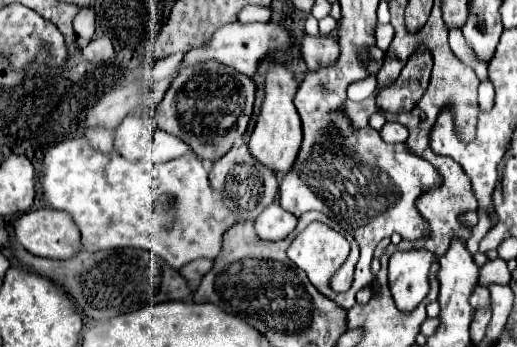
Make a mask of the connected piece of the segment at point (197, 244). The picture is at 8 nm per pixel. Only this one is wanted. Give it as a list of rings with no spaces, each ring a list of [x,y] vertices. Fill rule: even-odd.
[[[78,137],[62,141],[46,151],[40,185],[50,207],[72,215],[82,233],[82,247],[86,251],[138,247],[162,257],[172,269],[180,269],[200,257],[216,259],[224,231],[238,221],[238,215],[226,207],[222,195],[210,187],[208,173],[196,155],[182,155],[162,165],[144,165],[126,161],[120,153],[104,155],[90,147],[84,137]]]

